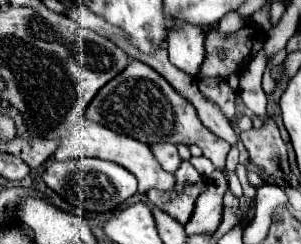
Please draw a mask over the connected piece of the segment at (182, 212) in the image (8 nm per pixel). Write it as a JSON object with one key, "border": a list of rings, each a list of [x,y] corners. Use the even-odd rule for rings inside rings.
{"border":[[[183,162],[181,168],[175,172],[177,184],[173,192],[161,192],[161,190],[149,190],[147,198],[149,202],[159,208],[161,212],[169,214],[183,226],[189,222],[195,202],[199,194],[207,190],[207,178],[201,176],[189,162]]]}

